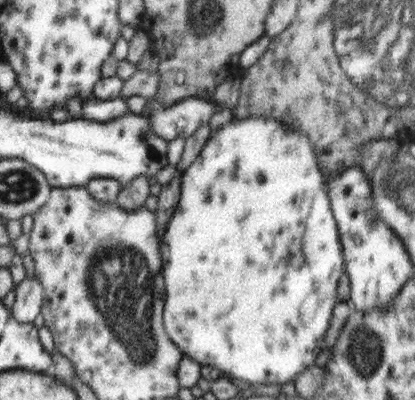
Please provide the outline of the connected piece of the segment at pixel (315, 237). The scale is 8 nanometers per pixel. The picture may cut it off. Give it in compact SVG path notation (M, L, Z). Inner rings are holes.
M232 116L230 121L224 123L220 129L216 129L216 131L210 130L210 135L198 157L186 169L183 169L182 174L180 174L177 206L167 221L166 230L160 234L162 241L161 249L162 253L164 253L164 285L168 285L168 301L164 303L164 329L168 329L168 333L172 333L172 341L176 341L176 345L179 346L180 350L183 350L186 357L190 357L190 359L193 359L200 365L208 364L214 366L214 368L218 368L222 373L228 373L230 377L241 379L250 384L288 383L288 381L294 381L298 377L298 373L302 373L302 371L306 371L306 369L310 369L314 365L316 355L322 351L324 333L328 329L328 313L332 315L332 307L336 303L336 281L340 277L340 271L344 269L343 246L340 245L339 232L336 223L334 223L335 219L332 219L334 213L330 213L330 205L328 205L328 197L326 197L326 189L324 189L324 177L318 171L319 165L316 165L316 159L314 159L314 153L312 153L313 147L310 147L310 143L308 143L309 139L306 139L306 135L300 135L298 131L284 131L280 127L280 124L282 122L268 119L268 117L234 118Z

